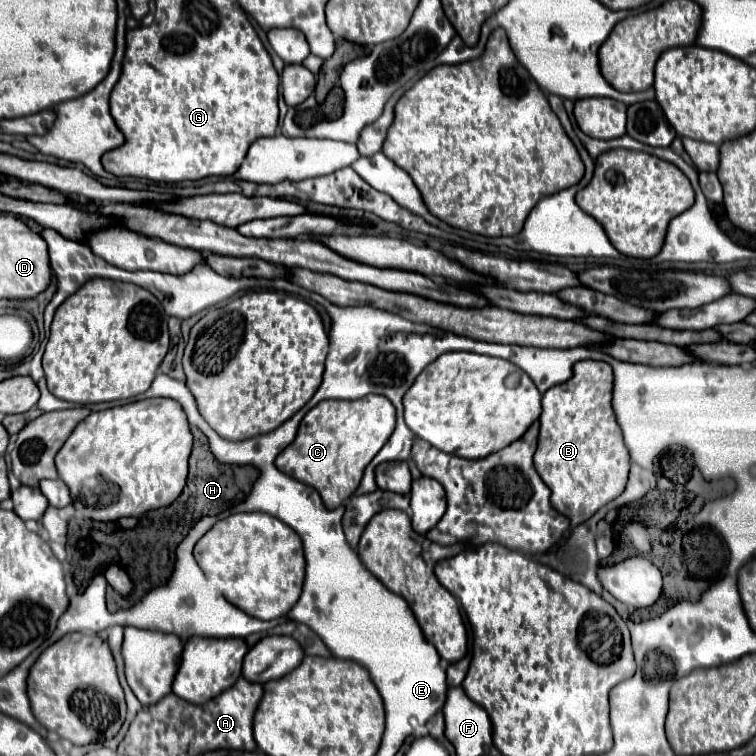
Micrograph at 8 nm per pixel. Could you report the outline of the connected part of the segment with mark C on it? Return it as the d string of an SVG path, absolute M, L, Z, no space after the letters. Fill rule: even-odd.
M366 395L358 401L320 401L310 409L294 441L276 457L276 467L314 487L328 509L340 507L358 487L364 467L388 441L396 425L396 409L386 397Z

